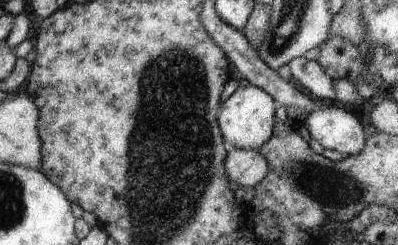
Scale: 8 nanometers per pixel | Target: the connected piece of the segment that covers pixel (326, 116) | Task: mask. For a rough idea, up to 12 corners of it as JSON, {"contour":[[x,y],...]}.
{"contour":[[343,107],[308,112],[302,125],[321,147],[357,155],[363,126]]}

